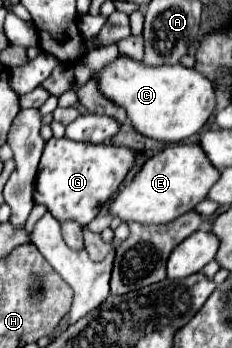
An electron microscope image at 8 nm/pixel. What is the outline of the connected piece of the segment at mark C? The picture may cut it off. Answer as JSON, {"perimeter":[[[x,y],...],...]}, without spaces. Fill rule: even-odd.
{"perimeter":[[[120,54],[102,70],[94,72],[92,78],[98,82],[98,90],[104,98],[126,110],[130,124],[140,134],[160,142],[180,142],[200,132],[216,106],[212,82],[182,64],[148,66]]]}

